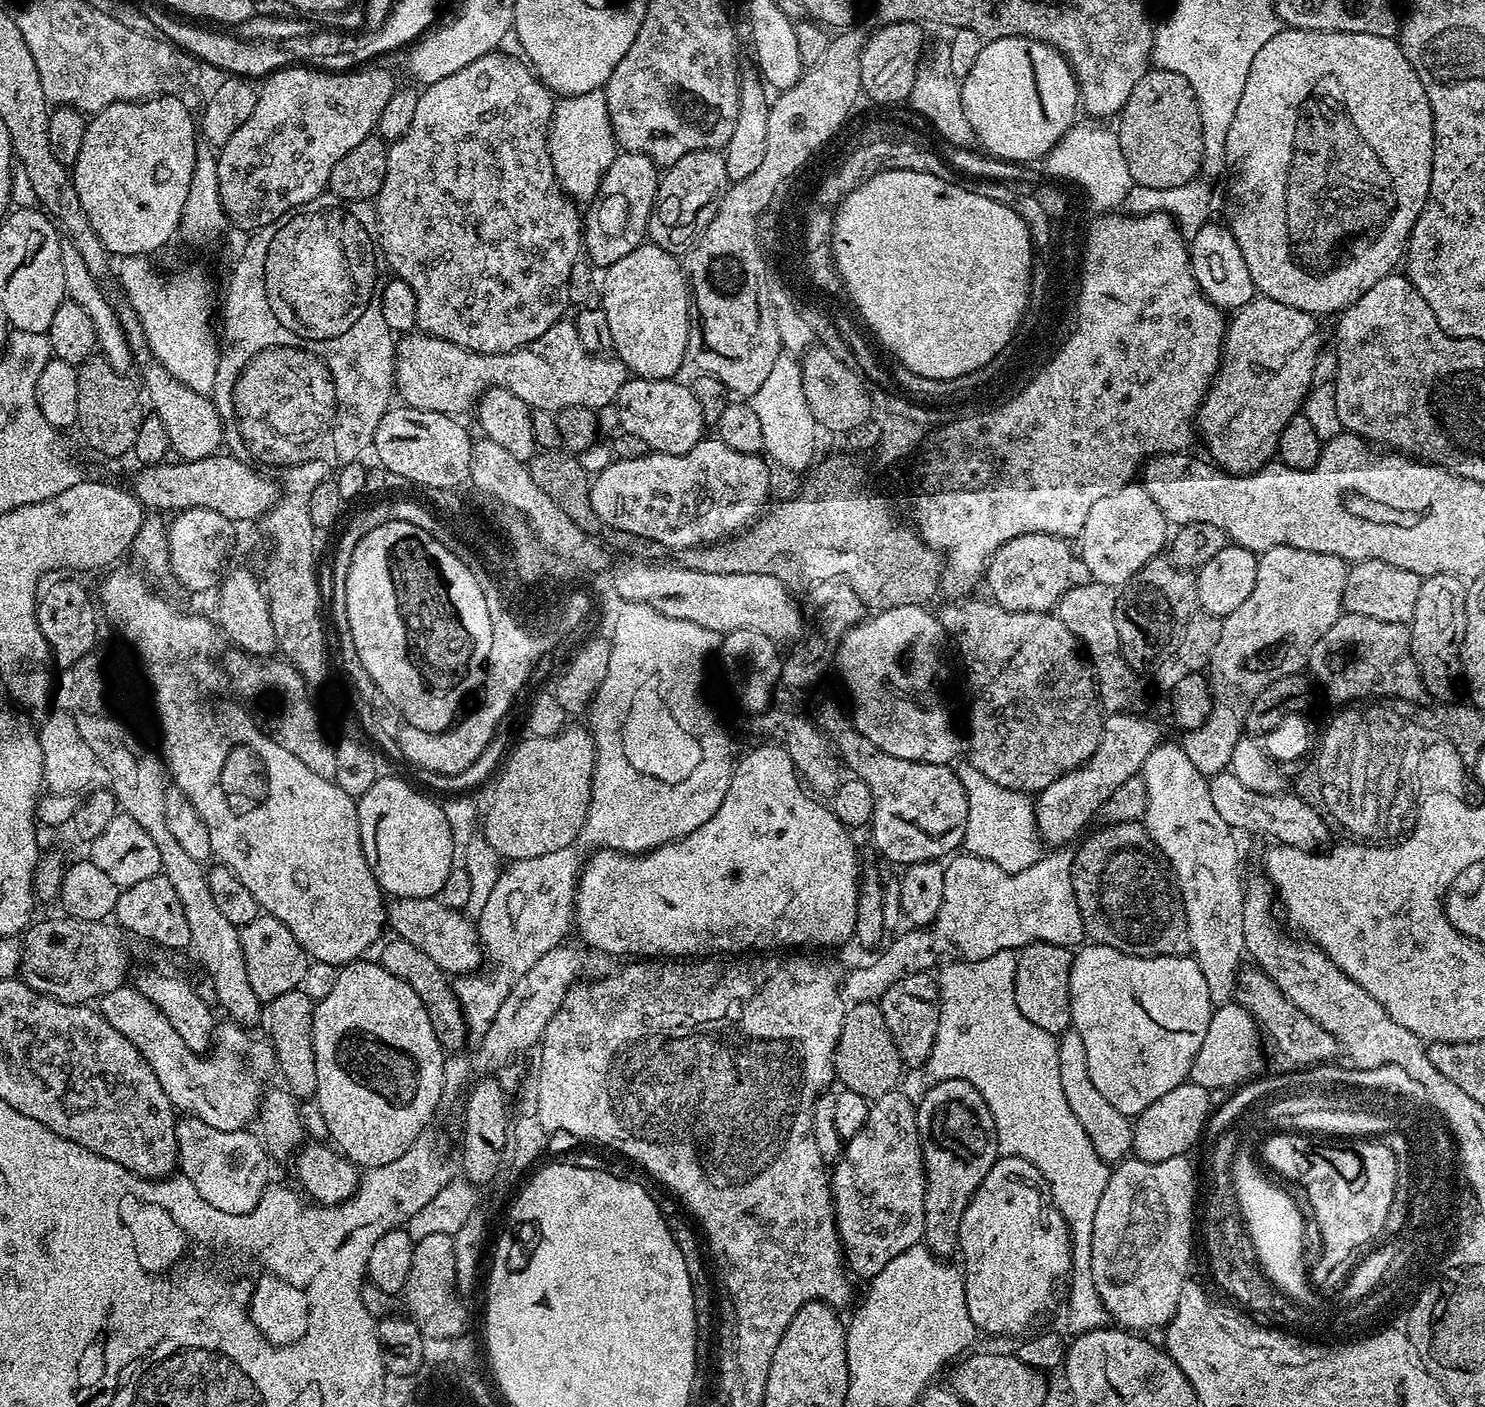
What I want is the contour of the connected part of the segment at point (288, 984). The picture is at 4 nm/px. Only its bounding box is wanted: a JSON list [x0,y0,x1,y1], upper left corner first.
[240,914,310,1001]

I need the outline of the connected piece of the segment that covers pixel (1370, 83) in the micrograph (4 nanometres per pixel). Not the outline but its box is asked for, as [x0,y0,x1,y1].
[1225,27,1432,318]

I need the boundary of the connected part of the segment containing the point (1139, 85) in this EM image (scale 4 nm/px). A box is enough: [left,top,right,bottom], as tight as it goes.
[1115,67,1202,190]

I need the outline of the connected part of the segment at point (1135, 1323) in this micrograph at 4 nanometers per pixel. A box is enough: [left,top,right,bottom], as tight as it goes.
[1090,1155,1196,1330]

